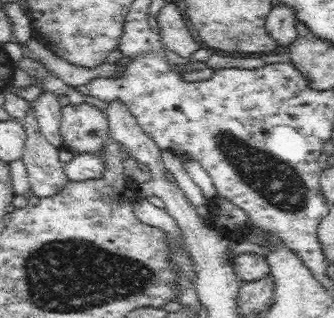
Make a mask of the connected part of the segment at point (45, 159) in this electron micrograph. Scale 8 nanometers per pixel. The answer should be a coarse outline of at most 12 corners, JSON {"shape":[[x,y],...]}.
{"shape":[[33,102],[21,160],[33,196],[70,182],[60,149],[41,135]]}

